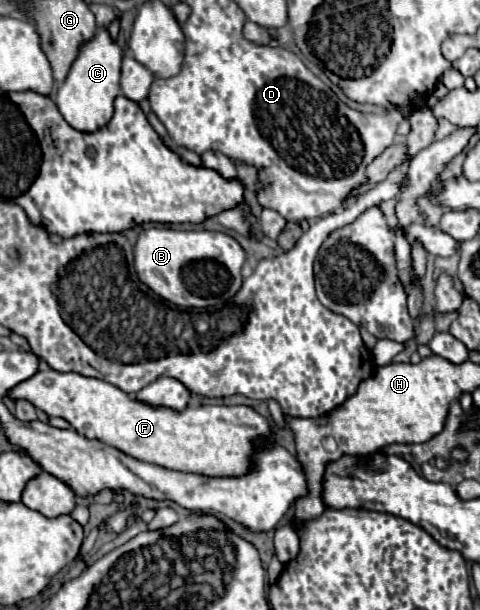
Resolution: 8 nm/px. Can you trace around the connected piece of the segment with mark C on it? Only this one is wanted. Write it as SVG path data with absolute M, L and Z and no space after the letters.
M96 27L92 39L84 41L78 49L78 55L66 75L58 85L54 103L58 105L62 117L78 131L98 131L114 115L114 99L120 95L120 61L122 49L112 41L108 29Z

